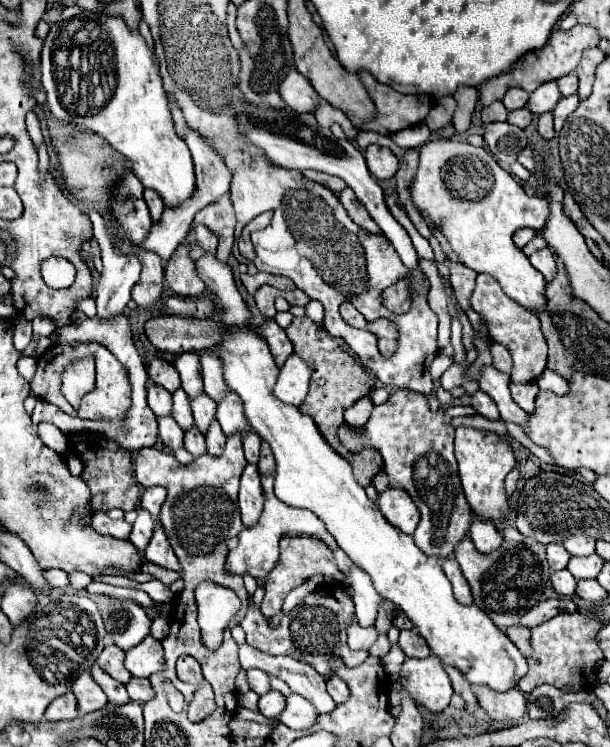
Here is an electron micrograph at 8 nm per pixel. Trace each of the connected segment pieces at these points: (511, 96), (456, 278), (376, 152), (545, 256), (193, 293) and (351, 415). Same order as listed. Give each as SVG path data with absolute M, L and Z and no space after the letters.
M511 88L511 90L507 90L507 94L505 94L505 98L501 102L505 104L507 110L517 110L517 108L527 106L527 100L529 100L529 94L525 90Z
M445 256L445 262L449 264L449 280L451 280L451 286L455 290L455 296L457 296L457 302L463 310L467 310L471 304L469 304L469 298L471 298L471 292L475 288L475 278L477 278L477 272L459 264L459 262L451 262L447 256Z
M377 144L367 146L365 160L367 160L369 172L379 180L393 178L395 172L399 170L399 158L389 148L383 148L383 146L377 146Z
M541 248L537 252L533 252L529 256L531 264L545 276L545 280L553 280L555 278L555 272L557 272L557 264L555 264L555 254L549 250L549 248Z
M181 244L171 256L165 268L165 280L173 294L185 298L197 298L203 294L205 284L195 272L195 262L189 258L189 250Z
M367 396L367 398L361 398L359 402L355 402L353 406L349 406L349 408L345 410L345 422L347 422L349 426L365 426L367 420L369 420L371 408L373 408L371 398L369 398L369 396Z

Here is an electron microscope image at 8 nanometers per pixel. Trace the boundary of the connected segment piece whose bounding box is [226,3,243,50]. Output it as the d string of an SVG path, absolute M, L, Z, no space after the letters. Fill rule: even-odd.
M230 3L227 9L227 29L229 38L231 38L231 42L233 42L233 46L237 48L237 50L241 50L241 46L243 46L243 42L241 42L241 38L239 38L239 32L237 32L236 28L236 12L237 8L233 3Z

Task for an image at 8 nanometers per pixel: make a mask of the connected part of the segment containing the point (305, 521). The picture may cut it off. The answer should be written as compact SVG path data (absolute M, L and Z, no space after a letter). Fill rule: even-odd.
M263 442L261 444L261 456L259 456L259 476L261 476L261 486L263 486L263 496L265 496L265 506L263 506L263 514L257 520L257 524L243 528L239 534L239 544L235 550L229 550L227 554L227 570L235 572L235 574L243 574L249 572L253 578L265 578L271 568L277 564L279 560L279 540L283 536L313 536L323 540L331 550L337 548L337 542L333 540L333 536L327 532L327 528L323 526L323 522L309 510L301 510L301 508L291 508L287 504L283 504L275 494L273 494L273 478L275 478L275 460L273 454L269 450L269 444Z

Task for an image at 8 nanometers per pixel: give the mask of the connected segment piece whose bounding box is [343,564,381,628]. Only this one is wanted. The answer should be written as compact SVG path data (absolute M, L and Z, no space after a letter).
M351 566L349 572L343 574L343 582L353 588L353 602L355 602L355 614L359 620L359 626L367 628L375 624L377 608L379 608L379 594L375 594L375 588L371 586L371 578L359 570L359 566Z

